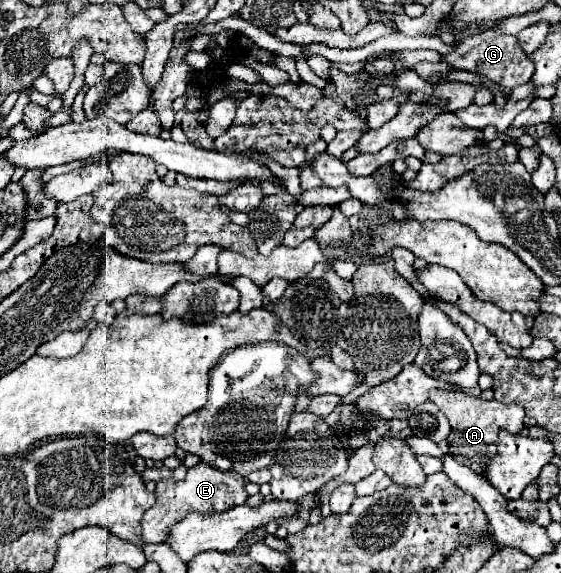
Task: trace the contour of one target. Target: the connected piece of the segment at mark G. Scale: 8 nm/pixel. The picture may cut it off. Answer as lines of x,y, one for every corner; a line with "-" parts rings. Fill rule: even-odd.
487,31
487,33
479,33
479,35
471,35
463,41
457,43
457,47
441,57
443,63
447,63
453,69
463,69
463,71
473,71
473,73
481,73
485,75
489,81
501,85
501,87
517,87
517,85
525,85
533,71
535,65
529,59
529,55
521,49
517,37
507,35
507,33
499,33
499,31

